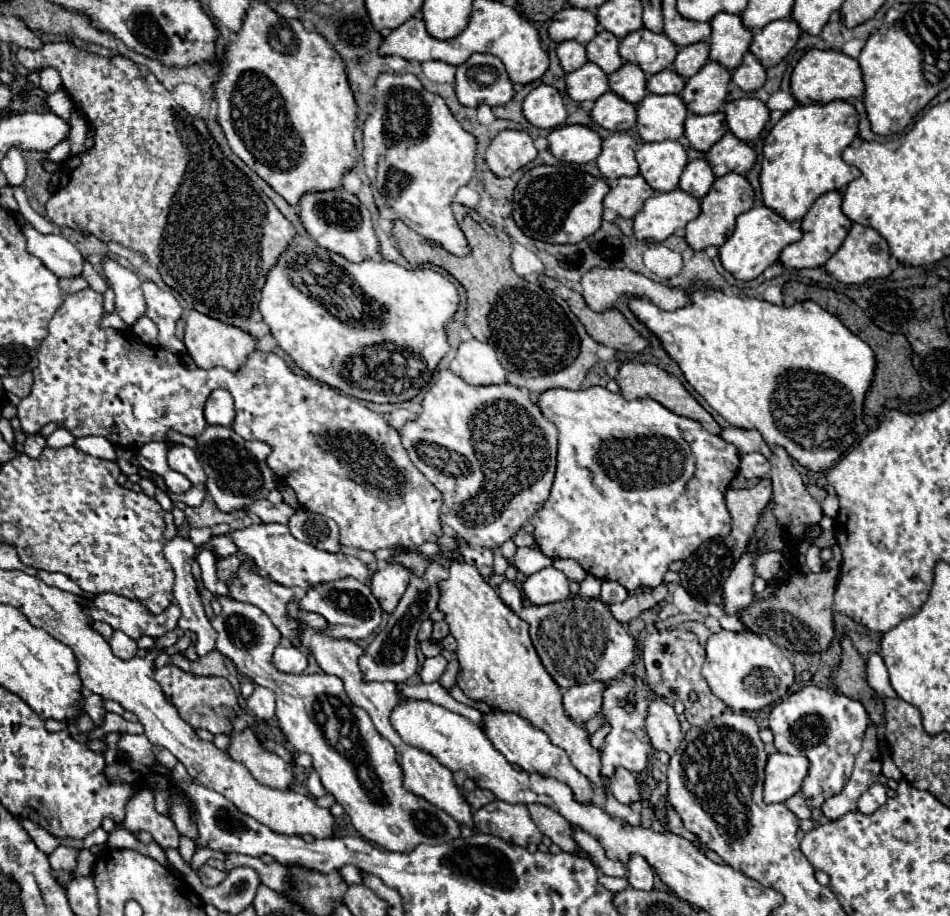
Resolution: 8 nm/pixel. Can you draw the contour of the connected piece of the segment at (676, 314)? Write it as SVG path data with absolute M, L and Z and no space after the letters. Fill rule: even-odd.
M696 287L690 289L690 299L692 305L684 307L684 309L676 309L672 313L662 311L660 307L656 307L654 303L650 303L648 299L630 299L630 309L632 313L662 341L664 349L668 351L668 355L680 365L686 381L708 401L708 405L712 409L716 409L730 425L738 427L738 429L756 429L764 441L768 445L778 445L782 449L786 449L786 453L798 461L802 467L818 473L818 471L826 471L830 469L842 455L848 453L850 447L854 447L860 439L858 427L862 427L862 409L864 409L864 397L872 385L874 379L874 369L876 369L876 357L870 345L866 345L860 337L856 337L852 331L848 331L834 315L830 315L828 311L824 311L818 303L814 301L804 301L804 303L796 303L794 307L778 307L766 301L758 301L758 299L740 299L736 295L726 295L724 291L716 291L712 295L706 295L702 291L698 291Z

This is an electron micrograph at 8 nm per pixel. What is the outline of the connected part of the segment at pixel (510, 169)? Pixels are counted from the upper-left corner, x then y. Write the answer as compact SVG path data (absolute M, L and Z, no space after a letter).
M500 131L486 149L486 163L496 177L508 177L538 155L532 137L524 131Z

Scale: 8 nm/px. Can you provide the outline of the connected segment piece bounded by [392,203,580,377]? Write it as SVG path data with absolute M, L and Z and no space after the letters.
M454 203L452 211L470 243L470 253L466 257L454 257L406 227L402 221L394 221L392 231L404 259L410 265L434 263L460 281L468 295L466 325L470 333L478 341L494 345L498 361L508 371L524 377L542 377L572 365L580 353L580 337L564 309L550 297L550 293L538 289L538 285L528 283L512 271L510 237L502 229L488 225L486 219L476 213L476 209Z

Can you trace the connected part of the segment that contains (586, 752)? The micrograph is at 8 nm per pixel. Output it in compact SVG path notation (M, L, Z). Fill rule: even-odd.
M450 557L450 577L438 583L438 591L438 609L444 613L444 621L448 623L450 633L458 643L456 655L460 671L456 683L464 695L486 701L498 711L516 713L534 727L542 729L554 745L568 753L574 767L584 773L600 793L612 791L612 795L616 795L616 799L622 803L640 799L640 791L636 791L636 779L632 779L628 771L620 771L620 775L612 779L612 787L604 787L604 783L600 783L600 751L590 745L590 737L584 727L572 723L566 717L562 707L562 691L544 671L536 649L532 647L528 623L524 623L502 603L496 589L480 577L478 569L456 557Z

